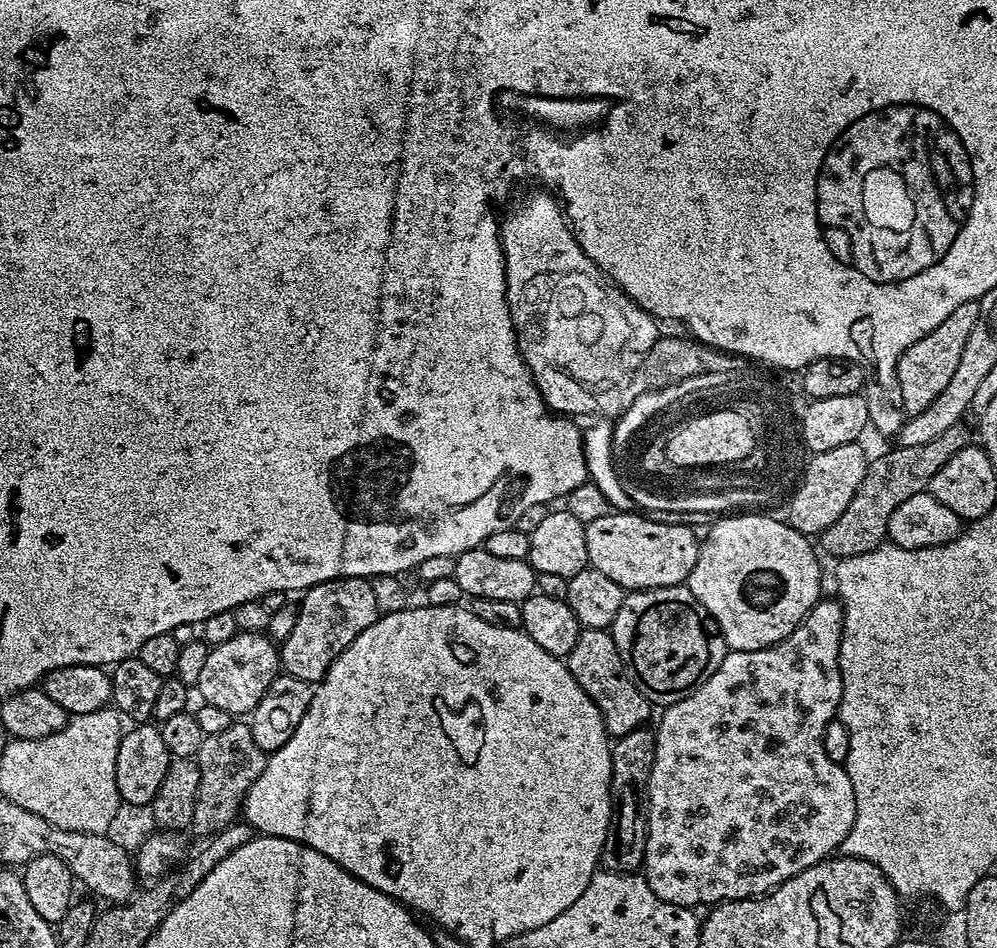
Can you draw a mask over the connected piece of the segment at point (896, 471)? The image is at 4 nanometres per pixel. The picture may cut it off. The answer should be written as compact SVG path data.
M963 423L950 426L950 430L938 434L930 442L922 446L893 446L889 452L881 456L873 455L868 461L866 478L862 478L862 486L858 486L854 498L850 498L850 506L842 510L838 522L820 533L818 544L825 548L830 555L845 560L858 554L873 552L885 543L888 535L888 519L906 498L914 498L914 494L925 491L931 485L934 474L958 454L958 450L969 447L968 432Z

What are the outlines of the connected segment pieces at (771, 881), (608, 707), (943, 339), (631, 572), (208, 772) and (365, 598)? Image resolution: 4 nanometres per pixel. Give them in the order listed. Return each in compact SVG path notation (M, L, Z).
M822 598L808 611L808 616L782 642L771 648L737 652L730 650L722 658L722 666L686 698L667 705L660 725L655 725L656 753L654 770L648 783L648 837L644 851L642 875L648 881L650 890L658 898L683 908L699 909L699 904L715 906L725 900L754 900L757 896L767 896L782 882L802 874L810 866L829 859L839 849L840 844L850 834L856 817L854 786L848 771L842 764L830 762L826 750L822 750L822 734L826 726L837 719L842 698L842 674L840 673L840 643L844 625L844 608L839 599Z
M602 628L583 629L578 642L574 642L574 650L570 650L566 657L566 663L578 686L582 686L594 706L598 706L609 737L625 736L635 728L645 727L649 723L648 719L654 712L653 705L648 703L648 699L633 682L628 668L622 662L611 631Z
M971 300L962 302L950 318L942 318L926 338L918 338L914 346L910 346L900 355L896 361L896 378L899 385L902 386L900 397L904 399L905 412L908 416L917 416L930 402L946 390L950 383L950 378L954 378L954 370L958 370L958 362L962 359L962 349L966 347L966 341L970 338L970 330L974 330L974 322L978 322L980 313L980 301Z
M613 510L606 518L585 524L589 565L626 590L684 584L694 570L694 562L698 562L701 541L697 533L686 525L666 525L655 518L647 520L644 514L636 515L635 511Z
M234 722L222 730L222 734L210 734L204 737L202 746L194 757L200 768L200 781L198 782L198 794L194 806L194 818L192 824L196 832L203 838L211 837L230 824L235 824L244 807L244 796L250 790L250 786L262 774L266 763L266 753L254 742L252 726L248 722Z
M343 576L307 589L299 597L296 621L290 638L280 645L280 667L287 675L302 678L316 686L334 666L334 662L381 615L374 600L371 579L362 576Z

